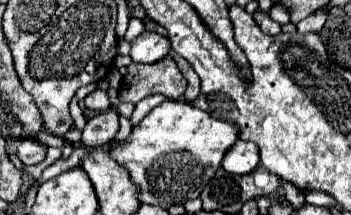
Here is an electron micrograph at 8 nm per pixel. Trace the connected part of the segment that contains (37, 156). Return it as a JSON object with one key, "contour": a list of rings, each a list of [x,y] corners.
{"contour":[[[23,139],[17,149],[17,157],[23,165],[37,165],[45,159],[45,155],[47,155],[47,145],[37,143],[37,141]]]}

